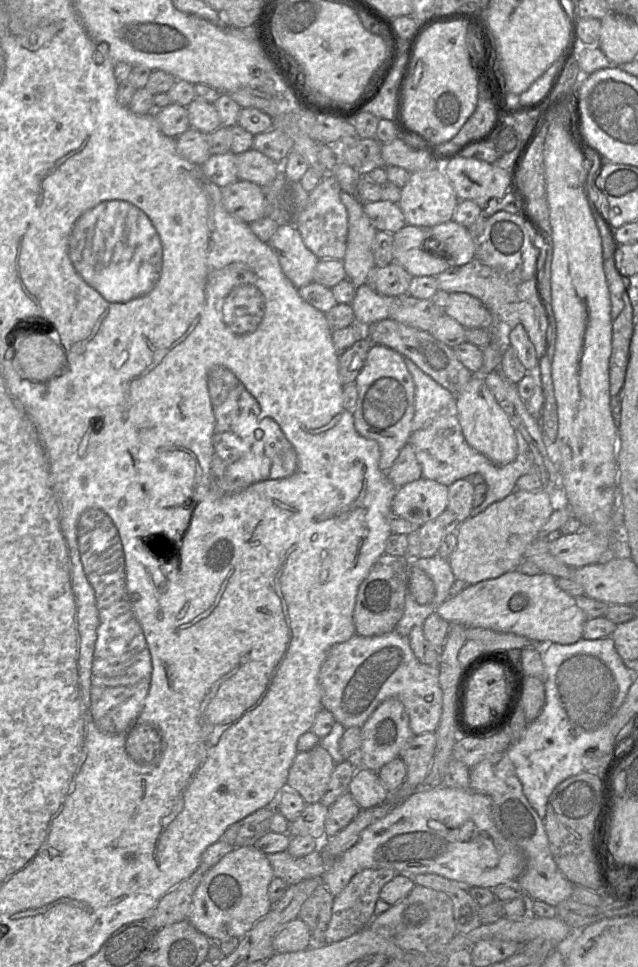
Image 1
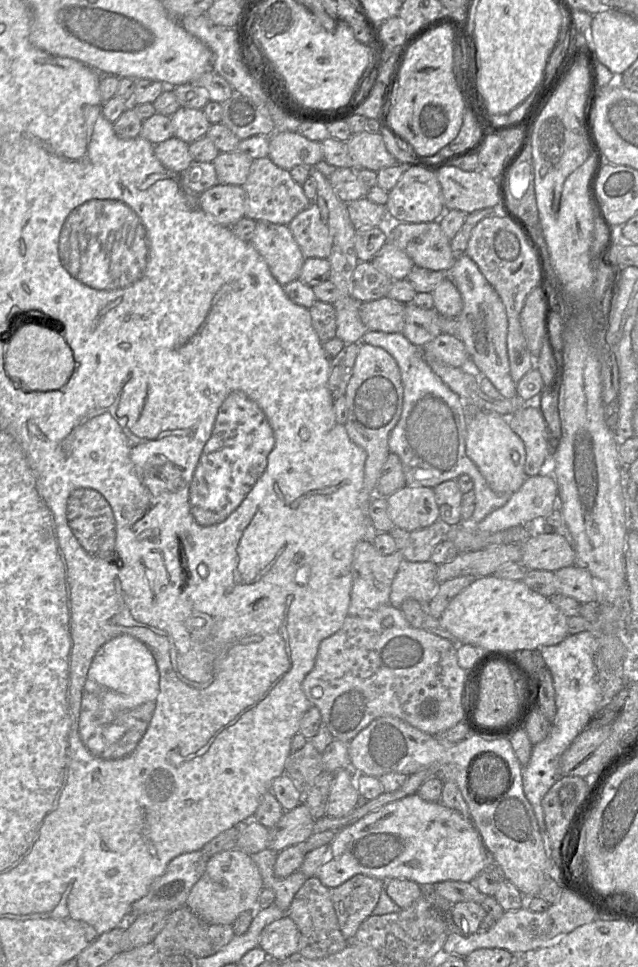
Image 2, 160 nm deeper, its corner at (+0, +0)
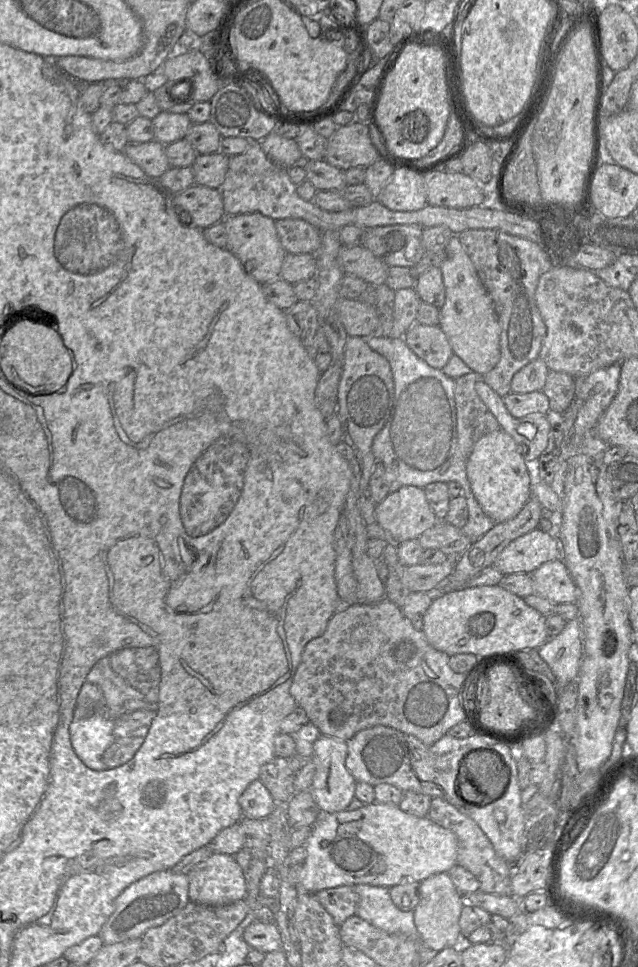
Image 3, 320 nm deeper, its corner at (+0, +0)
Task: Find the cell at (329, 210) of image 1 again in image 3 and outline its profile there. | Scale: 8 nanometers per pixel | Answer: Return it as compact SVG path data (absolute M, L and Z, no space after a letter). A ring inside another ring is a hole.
M278 219L275 227L287 253L317 253L321 246L322 232L304 219Z

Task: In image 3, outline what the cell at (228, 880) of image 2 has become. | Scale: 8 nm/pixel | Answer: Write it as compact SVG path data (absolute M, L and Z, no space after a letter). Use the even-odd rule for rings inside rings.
M212 853L187 874L191 902L223 906L245 899L247 885L244 871L232 855Z

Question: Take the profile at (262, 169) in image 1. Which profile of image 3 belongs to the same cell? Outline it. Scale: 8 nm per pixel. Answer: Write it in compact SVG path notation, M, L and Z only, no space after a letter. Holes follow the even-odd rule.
M218 152L199 154L191 165L195 184L217 189L224 182L228 163L229 157Z

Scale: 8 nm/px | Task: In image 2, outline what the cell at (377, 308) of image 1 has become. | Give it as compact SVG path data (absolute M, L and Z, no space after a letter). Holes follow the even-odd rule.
M350 295L335 302L336 336L346 345L362 342L363 335L368 331L359 316L361 302Z

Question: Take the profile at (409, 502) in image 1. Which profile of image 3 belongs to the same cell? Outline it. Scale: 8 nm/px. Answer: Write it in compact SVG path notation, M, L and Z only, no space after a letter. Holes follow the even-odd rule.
M404 486L388 494L377 504L375 517L376 523L388 531L397 544L419 538L439 521L427 502L425 491L416 486Z

